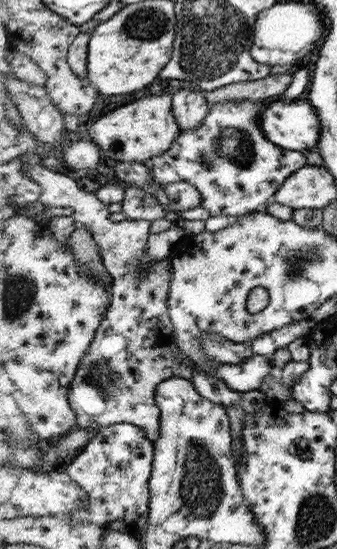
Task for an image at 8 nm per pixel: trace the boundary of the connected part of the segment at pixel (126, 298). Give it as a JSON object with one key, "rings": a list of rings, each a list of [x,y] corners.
{"rings":[[[36,150],[19,157],[27,162],[25,172],[43,186],[42,203],[47,208],[72,207],[75,210],[74,219],[92,229],[104,263],[114,278],[112,308],[96,334],[90,353],[81,363],[69,394],[73,410],[78,415],[78,427],[102,429],[119,423],[131,423],[143,428],[149,440],[157,443],[163,430],[162,410],[157,401],[159,387],[164,381],[179,377],[193,381],[203,397],[227,409],[240,408],[246,416],[266,408],[269,400],[259,389],[248,392],[231,389],[225,379],[177,361],[176,355],[181,349],[168,305],[175,263],[172,257],[151,265],[143,263],[149,250],[153,222],[131,219],[118,222],[111,219],[109,205],[103,203],[93,190],[84,189],[75,173],[42,165],[43,154],[44,151]]]}

